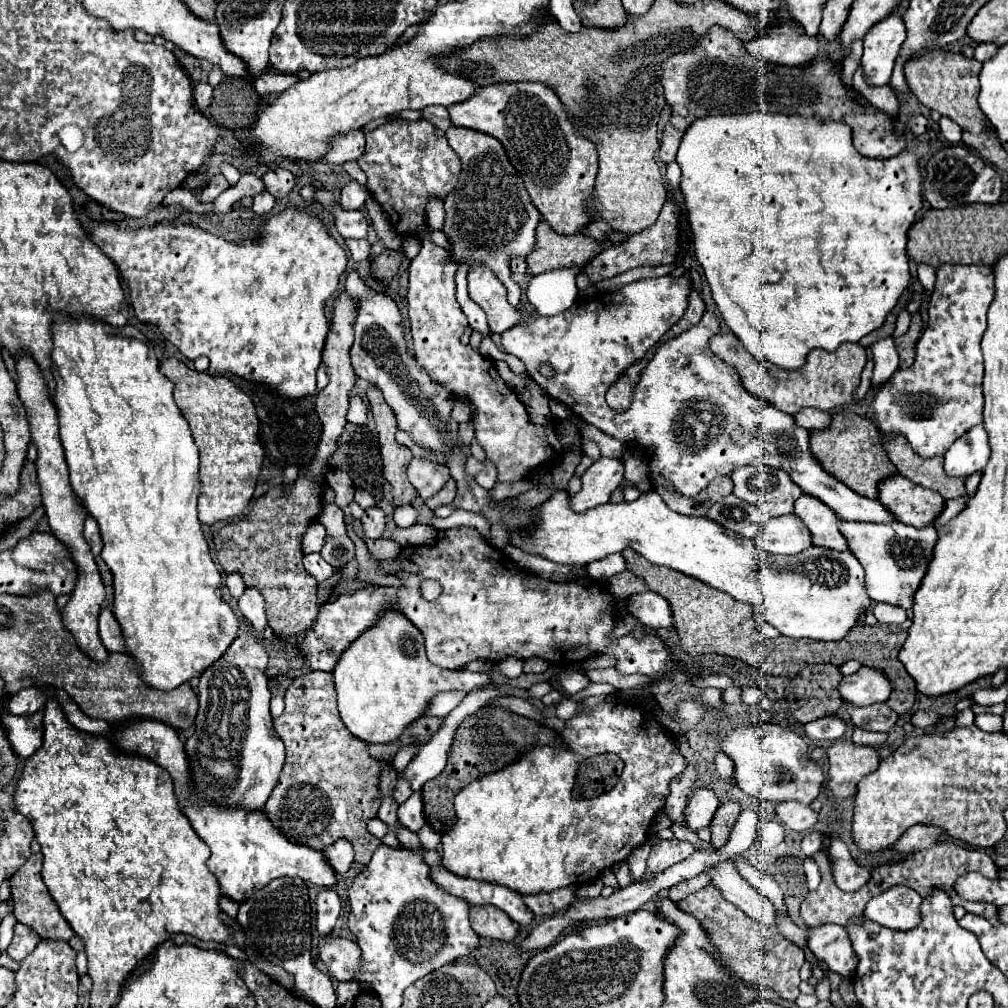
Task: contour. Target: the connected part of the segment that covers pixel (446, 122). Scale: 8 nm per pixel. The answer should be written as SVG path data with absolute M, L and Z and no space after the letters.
M429 106L423 110L423 118L429 120L433 126L441 128L441 130L447 130L451 126L451 120L449 120L449 112L447 108L441 108L441 106Z

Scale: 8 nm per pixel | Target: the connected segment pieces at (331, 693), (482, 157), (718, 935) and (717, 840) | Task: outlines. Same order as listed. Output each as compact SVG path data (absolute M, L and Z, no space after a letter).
M311 672L293 680L293 684L285 692L285 712L273 720L275 732L283 740L287 758L283 770L279 774L279 782L271 792L265 812L269 820L291 840L297 844L311 846L315 850L325 850L339 838L347 838L355 848L355 862L367 864L377 846L383 842L373 838L367 832L367 820L377 816L381 806L379 792L379 772L385 762L379 762L369 756L365 744L347 732L337 712L336 690L331 672Z
M455 126L447 130L447 140L451 142L451 148L459 154L463 164L457 188L445 200L447 216L443 232L453 244L451 256L455 262L465 258L469 266L473 266L475 262L487 264L495 272L495 276L503 280L509 304L517 306L521 288L511 280L509 256L525 258L533 250L535 228L541 216L533 206L523 180L511 166L501 142L477 130Z
M705 886L703 890L689 894L677 906L683 912L693 914L701 922L701 926L707 930L713 944L717 946L723 964L729 966L729 970L733 974L737 974L739 978L743 978L747 982L769 988L789 1002L797 1000L799 982L801 982L799 968L805 962L801 948L791 944L789 940L785 940L783 934L775 934L775 932L767 930L765 926L753 922L753 918L749 918L743 910L739 910L735 904L727 902L723 898L723 894L719 890L715 890L715 886Z
M725 802L717 808L713 822L711 822L711 844L715 848L721 848L729 840L729 832L737 822L737 816L741 812L741 806L737 802Z

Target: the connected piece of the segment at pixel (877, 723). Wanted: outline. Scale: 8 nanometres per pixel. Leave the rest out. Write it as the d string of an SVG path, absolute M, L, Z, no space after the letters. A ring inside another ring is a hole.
M871 704L867 708L849 708L851 720L857 728L871 732L889 732L899 716L887 704Z

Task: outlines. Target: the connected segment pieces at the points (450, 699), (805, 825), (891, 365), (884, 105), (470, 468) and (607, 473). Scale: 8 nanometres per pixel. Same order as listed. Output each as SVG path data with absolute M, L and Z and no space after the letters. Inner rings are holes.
M448 691L437 694L433 700L431 700L431 706L429 710L425 712L425 716L447 716L454 708L456 708L465 698L467 694L462 691Z
M795 800L779 802L775 806L775 812L777 812L777 818L789 830L795 830L795 832L807 832L817 822L817 812L809 804L801 804L801 802L795 802Z
M893 338L879 340L877 344L871 346L871 352L873 352L873 362L875 362L873 376L871 376L871 388L877 388L893 376L893 372L899 366L899 356L897 356Z
M861 64L853 74L853 88L859 90L875 108L879 108L879 110L883 110L887 114L897 114L899 102L897 102L895 92L889 86L867 86L867 82L863 78Z
M469 456L469 460L467 460L467 474L473 476L487 490L497 484L497 470L495 470L493 462L487 462L487 460L479 462L473 456Z
M599 458L593 462L593 466L587 468L583 488L575 494L569 496L569 506L571 510L585 512L591 510L599 504L609 502L611 492L621 484L623 480L623 462L615 458Z

